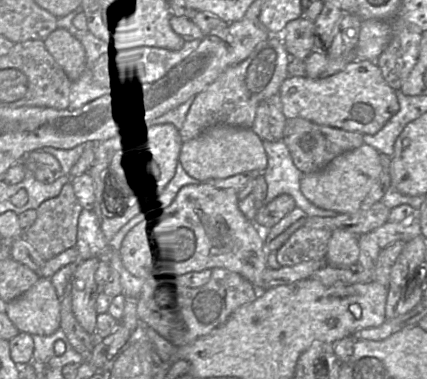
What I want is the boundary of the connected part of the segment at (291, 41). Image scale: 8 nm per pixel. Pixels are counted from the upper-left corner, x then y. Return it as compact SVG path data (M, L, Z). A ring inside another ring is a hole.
M303 17L292 20L286 25L281 39L291 58L306 60L315 50L315 24Z

